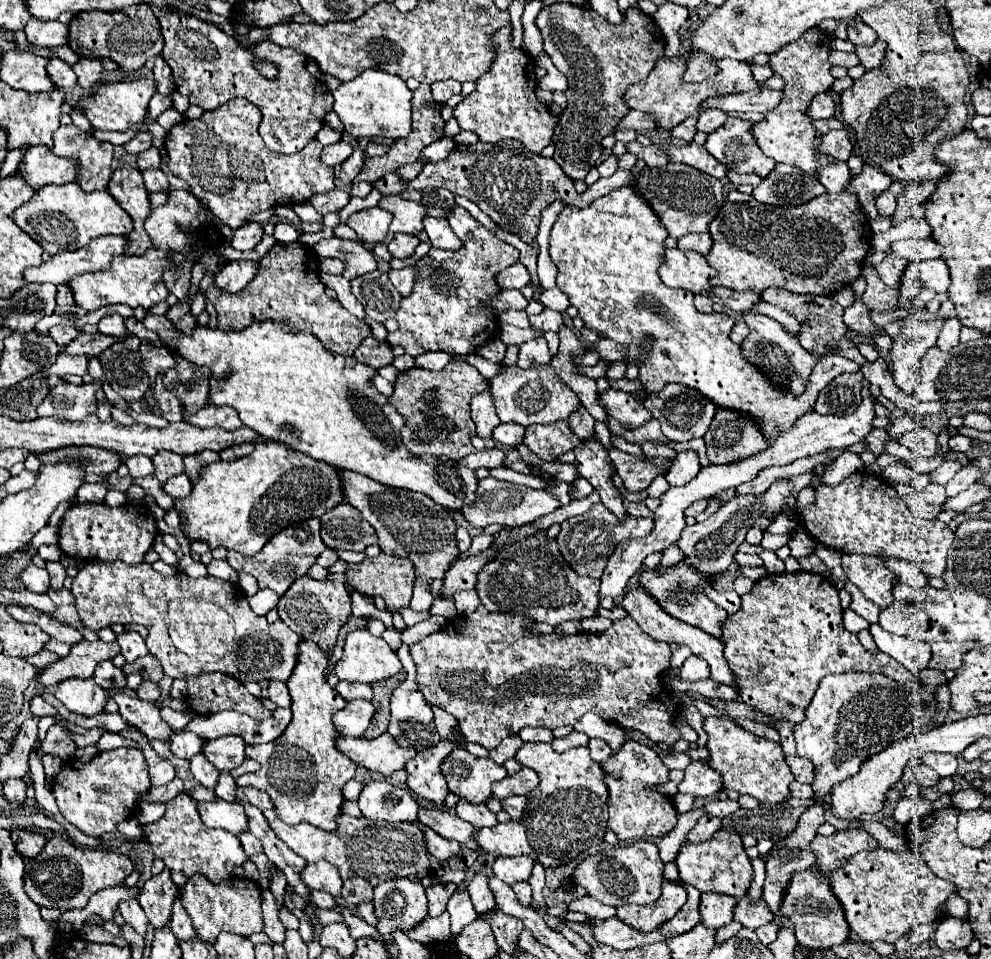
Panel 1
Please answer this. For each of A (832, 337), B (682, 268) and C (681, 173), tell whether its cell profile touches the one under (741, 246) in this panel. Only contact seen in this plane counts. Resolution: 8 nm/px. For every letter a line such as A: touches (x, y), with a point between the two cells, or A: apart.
A: touches (795, 292)
B: touches (713, 269)
C: touches (715, 216)

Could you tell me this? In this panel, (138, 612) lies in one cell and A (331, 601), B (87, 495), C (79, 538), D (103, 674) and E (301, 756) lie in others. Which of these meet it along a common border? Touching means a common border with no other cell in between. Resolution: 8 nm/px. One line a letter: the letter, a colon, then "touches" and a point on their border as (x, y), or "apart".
A: touches (290, 628)
B: apart
C: touches (115, 559)
D: apart
E: touches (297, 661)

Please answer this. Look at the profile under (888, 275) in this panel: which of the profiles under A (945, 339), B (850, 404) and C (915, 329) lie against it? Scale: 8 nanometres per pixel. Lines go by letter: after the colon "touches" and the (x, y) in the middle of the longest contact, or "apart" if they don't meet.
A: apart
B: apart
C: apart

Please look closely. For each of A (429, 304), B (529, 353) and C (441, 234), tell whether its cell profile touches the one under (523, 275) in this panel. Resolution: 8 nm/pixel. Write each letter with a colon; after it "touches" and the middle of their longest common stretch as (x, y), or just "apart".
A: touches (502, 271)
B: apart
C: apart

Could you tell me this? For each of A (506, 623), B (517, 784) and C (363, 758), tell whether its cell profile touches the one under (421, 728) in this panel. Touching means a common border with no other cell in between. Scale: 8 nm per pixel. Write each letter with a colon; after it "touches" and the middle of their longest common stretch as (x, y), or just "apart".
A: touches (416, 679)
B: apart
C: touches (398, 743)

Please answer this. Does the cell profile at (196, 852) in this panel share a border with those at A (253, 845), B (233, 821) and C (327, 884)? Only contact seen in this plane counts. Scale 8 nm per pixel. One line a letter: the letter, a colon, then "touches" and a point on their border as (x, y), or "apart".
A: touches (241, 846)
B: touches (213, 827)
C: apart

